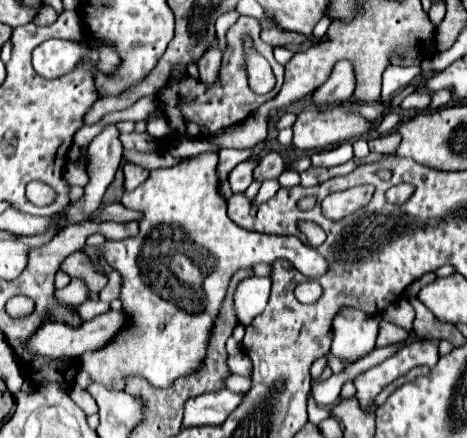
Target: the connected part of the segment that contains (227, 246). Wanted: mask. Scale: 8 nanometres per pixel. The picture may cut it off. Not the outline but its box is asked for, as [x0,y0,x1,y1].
[79,152,327,390]

